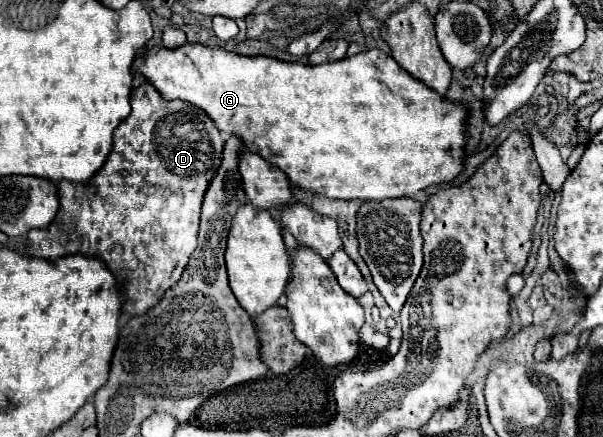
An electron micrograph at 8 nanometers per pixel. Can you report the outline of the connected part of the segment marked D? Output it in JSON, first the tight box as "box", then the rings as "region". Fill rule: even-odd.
{"box":[27,83,223,315],"region":[[[141,83],[131,91],[131,113],[113,133],[113,149],[105,165],[85,183],[59,181],[59,211],[45,231],[29,231],[27,253],[41,259],[57,259],[65,255],[97,255],[109,269],[125,281],[127,301],[123,313],[143,315],[155,307],[163,293],[181,279],[189,255],[197,247],[199,215],[203,195],[215,177],[223,157],[223,139],[209,115],[185,101],[165,101],[149,83]]]}

